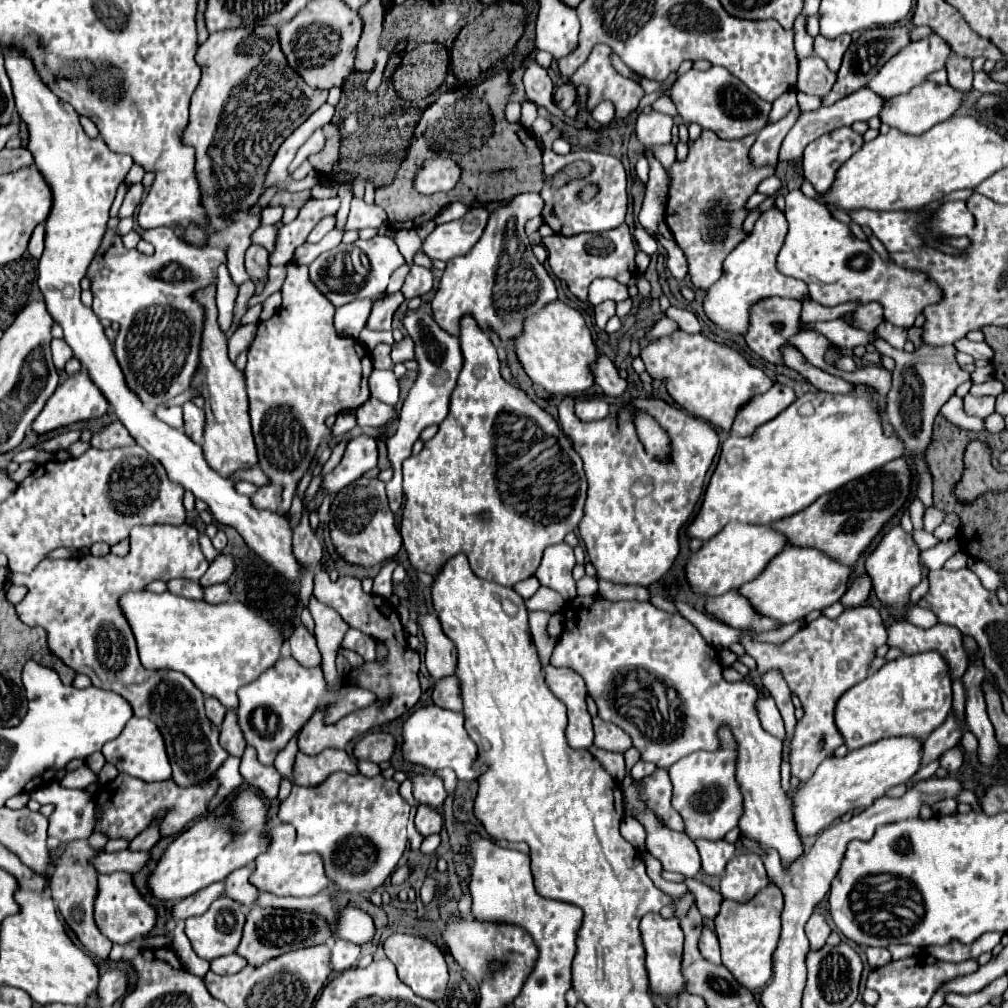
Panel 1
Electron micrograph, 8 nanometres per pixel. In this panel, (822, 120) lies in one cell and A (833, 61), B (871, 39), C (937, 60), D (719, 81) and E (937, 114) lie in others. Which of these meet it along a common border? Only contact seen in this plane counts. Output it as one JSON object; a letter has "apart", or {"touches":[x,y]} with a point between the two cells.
{"A":"apart","B":{"touches":[843,96]},"C":{"touches":[875,93]},"D":"apart","E":{"touches":[881,108]}}

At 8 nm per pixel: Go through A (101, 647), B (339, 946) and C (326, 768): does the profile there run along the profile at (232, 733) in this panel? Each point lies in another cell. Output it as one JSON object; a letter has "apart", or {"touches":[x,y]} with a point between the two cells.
{"A":{"touches":[221,744]},"B":"apart","C":"apart"}

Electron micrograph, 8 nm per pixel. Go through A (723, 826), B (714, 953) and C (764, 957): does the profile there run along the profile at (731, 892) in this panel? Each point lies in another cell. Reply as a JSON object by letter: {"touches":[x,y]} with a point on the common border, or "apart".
{"A":"apart","B":"apart","C":{"touches":[750,899]}}

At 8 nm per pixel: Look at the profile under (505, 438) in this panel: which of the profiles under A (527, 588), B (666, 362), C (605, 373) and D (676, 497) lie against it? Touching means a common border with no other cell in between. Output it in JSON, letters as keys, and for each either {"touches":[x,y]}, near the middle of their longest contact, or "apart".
{"A":{"touches":[522,580]},"B":"apart","C":"apart","D":{"touches":[583,469]}}

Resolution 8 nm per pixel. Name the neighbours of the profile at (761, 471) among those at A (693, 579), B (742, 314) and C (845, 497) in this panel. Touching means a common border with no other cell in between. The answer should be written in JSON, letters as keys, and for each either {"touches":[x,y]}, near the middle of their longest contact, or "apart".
{"A":{"touches":[735,521]},"B":"apart","C":{"touches":[836,489]}}

